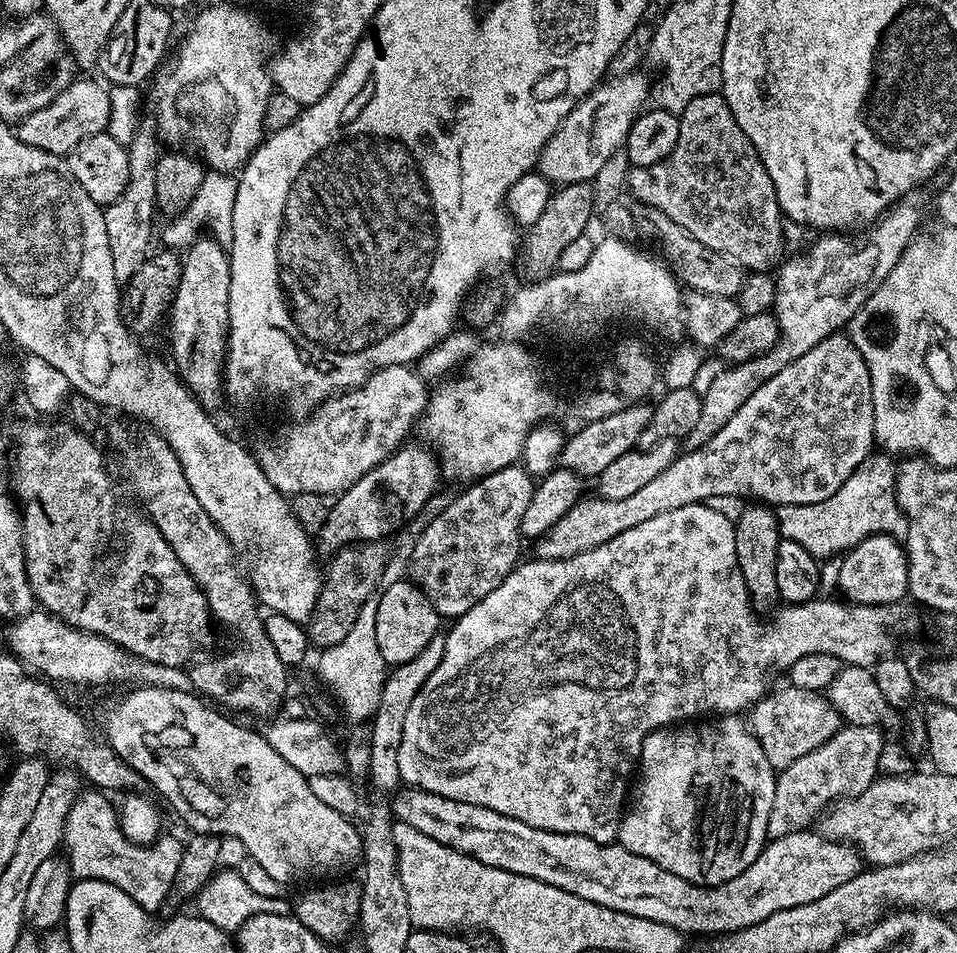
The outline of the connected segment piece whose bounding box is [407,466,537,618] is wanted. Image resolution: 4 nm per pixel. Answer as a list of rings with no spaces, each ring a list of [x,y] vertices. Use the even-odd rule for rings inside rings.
[[[522,466],[503,468],[494,474],[483,476],[482,479],[469,483],[467,487],[465,487],[468,489],[462,494],[461,492],[456,494],[453,498],[453,502],[450,503],[450,506],[447,506],[446,509],[442,510],[442,512],[434,518],[432,523],[422,530],[422,534],[417,540],[417,545],[414,546],[414,552],[410,556],[407,575],[410,577],[413,584],[420,588],[422,594],[430,600],[434,606],[434,610],[437,611],[437,614],[441,618],[447,618],[447,616],[449,616],[449,618],[455,618],[462,614],[466,614],[466,610],[470,610],[478,603],[478,601],[482,598],[486,598],[486,594],[490,594],[490,590],[494,590],[498,587],[500,583],[512,573],[512,569],[516,567],[518,561],[521,559],[520,543],[522,543],[522,537],[520,534],[520,523],[526,514],[526,506],[530,506],[530,498],[534,494],[536,485],[537,481]]]

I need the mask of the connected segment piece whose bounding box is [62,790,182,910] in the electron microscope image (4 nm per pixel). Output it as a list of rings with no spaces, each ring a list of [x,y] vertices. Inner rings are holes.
[[[100,790],[81,791],[80,797],[70,806],[70,814],[64,827],[63,847],[68,847],[66,859],[76,880],[101,880],[126,890],[136,904],[146,910],[153,910],[173,891],[178,870],[181,841],[174,837],[161,835],[150,846],[135,844],[120,829],[117,809],[112,808],[109,798]]]

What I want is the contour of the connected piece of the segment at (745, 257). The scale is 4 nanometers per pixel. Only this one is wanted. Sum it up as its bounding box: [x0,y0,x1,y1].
[628,91,785,273]

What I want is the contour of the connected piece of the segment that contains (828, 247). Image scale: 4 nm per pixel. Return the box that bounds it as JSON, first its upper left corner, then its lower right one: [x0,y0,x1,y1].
[686,202,920,449]

